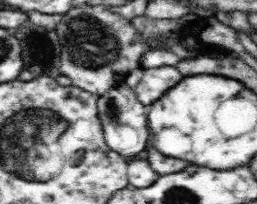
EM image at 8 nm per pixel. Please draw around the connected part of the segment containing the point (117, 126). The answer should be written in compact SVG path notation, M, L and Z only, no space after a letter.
M123 82L112 88L106 95L99 96L98 111L106 131L109 148L129 159L131 159L131 155L137 155L139 151L143 151L143 147L149 139L149 129L147 129L147 121L145 121L147 107L139 102L137 95L129 85Z

